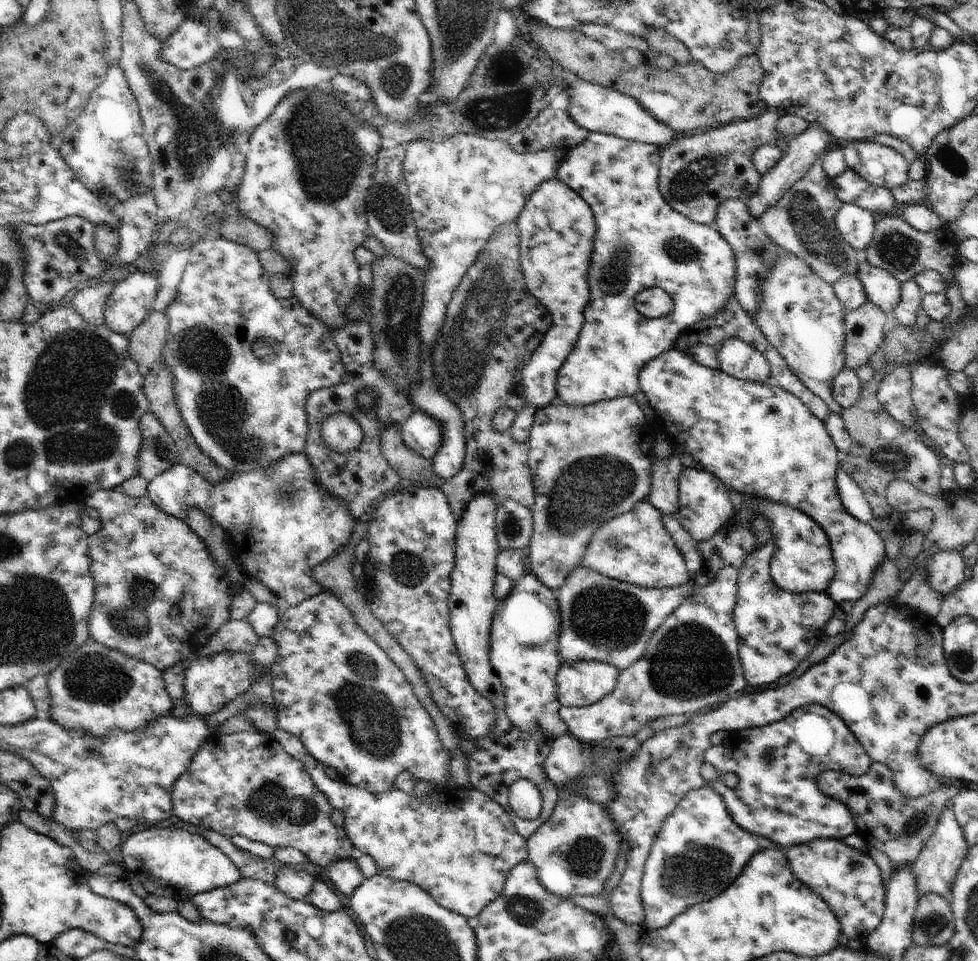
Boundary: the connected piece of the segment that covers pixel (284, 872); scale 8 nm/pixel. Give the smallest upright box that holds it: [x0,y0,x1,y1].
[274,866,316,901]

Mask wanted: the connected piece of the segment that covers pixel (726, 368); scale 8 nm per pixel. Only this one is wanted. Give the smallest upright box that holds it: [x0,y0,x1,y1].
[717,339,773,383]

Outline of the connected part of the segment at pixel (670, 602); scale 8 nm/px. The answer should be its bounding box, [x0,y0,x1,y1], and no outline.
[556,567,695,671]

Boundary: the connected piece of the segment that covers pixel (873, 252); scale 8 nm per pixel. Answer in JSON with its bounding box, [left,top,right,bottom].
[865,213,960,284]

